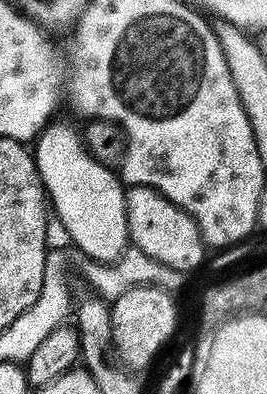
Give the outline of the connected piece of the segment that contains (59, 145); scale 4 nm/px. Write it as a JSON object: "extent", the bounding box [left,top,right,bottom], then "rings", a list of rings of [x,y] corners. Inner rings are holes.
{"extent":[34,122,129,262],"rings":[[[53,122],[36,137],[34,141],[36,165],[40,171],[40,180],[44,183],[44,191],[55,217],[59,218],[69,231],[73,245],[85,252],[89,261],[115,262],[125,249],[129,247],[128,219],[124,205],[125,185],[118,179],[117,173],[111,168],[102,166],[84,147],[84,137],[68,124]]]}

